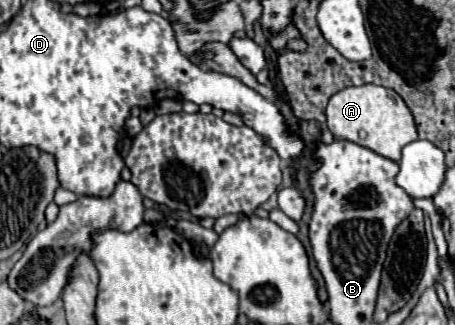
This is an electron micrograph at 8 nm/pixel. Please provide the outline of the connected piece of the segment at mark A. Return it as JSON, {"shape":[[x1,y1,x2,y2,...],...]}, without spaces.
{"shape":[[379,85,347,87,335,93,329,99,325,113,327,113,327,127,335,137,363,145,391,161,399,161,401,149,417,139,415,121,405,101,395,91,389,91]]}

